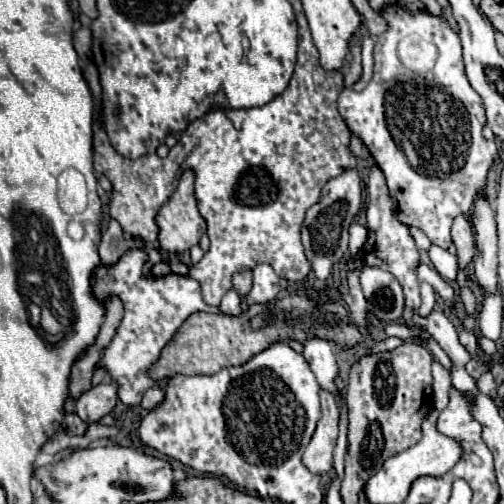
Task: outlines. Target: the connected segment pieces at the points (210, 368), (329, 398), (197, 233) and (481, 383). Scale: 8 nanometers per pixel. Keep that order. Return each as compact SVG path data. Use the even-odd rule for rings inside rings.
M286 295L282 299L250 305L242 315L224 313L194 313L190 315L172 341L162 349L160 359L150 367L148 375L158 379L170 379L178 373L182 375L212 375L224 367L242 365L252 355L266 349L272 341L286 341L288 337L304 343L308 337L324 337L332 343L354 347L362 341L358 327L348 319L346 309L338 301L308 299L304 295Z
M326 389L320 391L322 417L316 425L316 431L302 455L302 463L318 475L326 475L332 471L332 453L338 439L338 405L332 393Z
M184 171L180 183L172 197L160 207L156 215L158 225L158 243L162 253L182 255L190 251L192 245L198 245L206 223L196 209L194 199L194 173Z
M490 371L484 373L476 383L478 383L478 387L480 387L480 391L482 391L484 395L490 395L490 397L496 395L496 383L494 383L494 377L492 377Z

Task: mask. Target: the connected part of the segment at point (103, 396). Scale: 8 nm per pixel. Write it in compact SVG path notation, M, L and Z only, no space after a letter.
M100 383L86 393L82 393L78 399L68 397L64 411L76 413L84 423L100 421L104 415L108 415L116 405L116 383Z

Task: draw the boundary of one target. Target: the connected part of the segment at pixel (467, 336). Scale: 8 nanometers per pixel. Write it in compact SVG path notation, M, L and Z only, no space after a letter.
M466 329L466 333L464 333L464 331L458 331L458 337L460 337L462 345L468 349L468 352L471 355L474 355L474 353L476 353L476 350L479 348L475 333L470 333L470 331Z

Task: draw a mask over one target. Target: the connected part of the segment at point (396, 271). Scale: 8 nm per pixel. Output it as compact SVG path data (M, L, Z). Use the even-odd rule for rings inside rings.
M372 165L370 171L368 171L368 211L366 211L366 217L368 217L368 231L370 231L370 237L376 239L374 243L374 255L380 257L384 263L386 263L386 269L400 281L402 289L404 289L404 297L406 297L406 307L410 309L418 309L420 307L420 283L416 279L416 265L418 265L418 249L416 249L416 243L414 239L410 237L408 233L408 227L402 225L396 217L394 217L394 211L392 211L392 199L390 199L390 193L386 189L386 179L384 179L384 173L378 165Z

